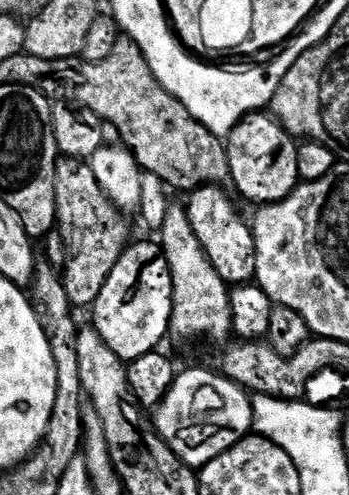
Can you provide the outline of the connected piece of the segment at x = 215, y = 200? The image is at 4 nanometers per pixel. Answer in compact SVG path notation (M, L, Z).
M204 186L190 193L185 207L189 214L189 222L193 222L193 230L197 239L213 262L213 270L221 274L228 286L250 284L255 280L257 270L257 250L255 249L255 234L250 223L243 221L241 213L235 209L235 204L223 193L219 186Z

